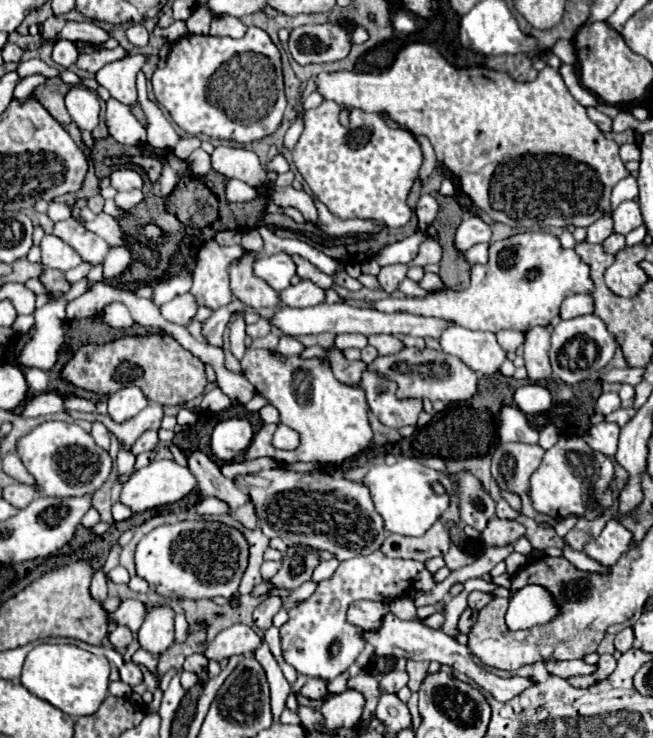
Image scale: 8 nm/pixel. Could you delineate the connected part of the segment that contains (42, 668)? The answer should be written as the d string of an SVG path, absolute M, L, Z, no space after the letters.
M40 644L28 652L20 680L34 696L50 702L72 718L78 718L98 710L108 696L108 676L110 666L106 658L94 656L74 644Z

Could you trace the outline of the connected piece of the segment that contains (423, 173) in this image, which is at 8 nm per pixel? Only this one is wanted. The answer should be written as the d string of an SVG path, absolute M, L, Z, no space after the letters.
M416 136L416 140L420 142L422 154L424 154L424 162L422 162L422 168L418 172L418 180L424 182L432 174L432 170L436 168L436 156L434 156L434 150L432 150L432 146L430 146L430 142L428 142L426 136Z

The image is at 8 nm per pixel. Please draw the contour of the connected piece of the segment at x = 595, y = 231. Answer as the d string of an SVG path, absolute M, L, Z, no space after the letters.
M606 216L606 218L600 218L596 224L592 224L592 226L586 230L584 242L600 244L600 242L606 240L610 234L612 234L612 218Z

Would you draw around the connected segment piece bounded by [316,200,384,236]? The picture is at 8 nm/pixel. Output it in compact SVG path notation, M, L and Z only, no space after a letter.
M316 200L316 208L318 208L318 226L330 234L330 236L346 236L346 234L376 234L380 230L384 230L384 224L378 220L360 220L360 218L352 218L352 220L342 220L334 214L328 212L328 208Z

